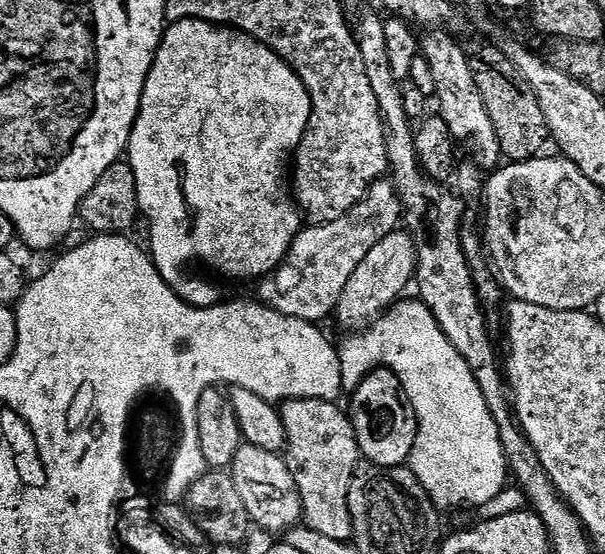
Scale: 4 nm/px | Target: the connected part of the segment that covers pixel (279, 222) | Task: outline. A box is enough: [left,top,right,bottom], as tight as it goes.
[126,21,311,309]

